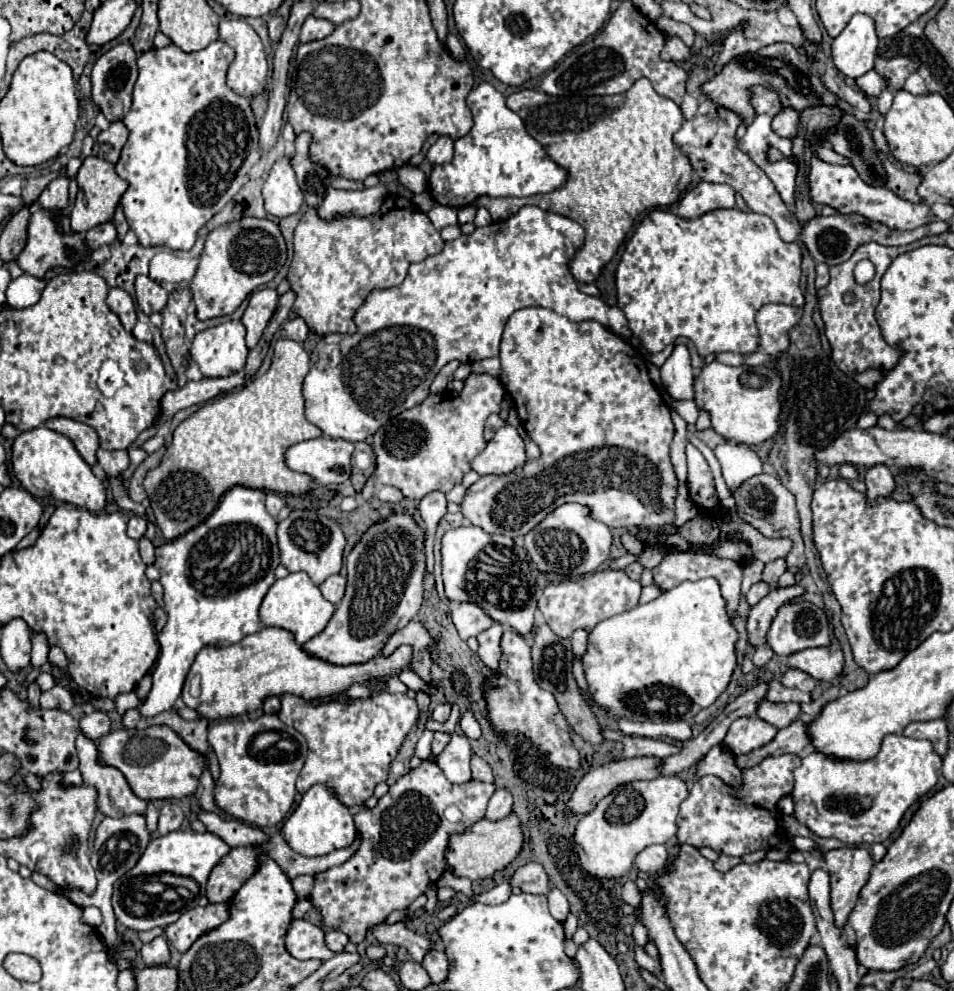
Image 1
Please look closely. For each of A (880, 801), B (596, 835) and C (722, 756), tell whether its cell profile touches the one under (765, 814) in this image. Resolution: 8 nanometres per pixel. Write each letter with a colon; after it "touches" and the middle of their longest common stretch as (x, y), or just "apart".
A: touches (793, 775)
B: touches (679, 811)
C: touches (724, 781)

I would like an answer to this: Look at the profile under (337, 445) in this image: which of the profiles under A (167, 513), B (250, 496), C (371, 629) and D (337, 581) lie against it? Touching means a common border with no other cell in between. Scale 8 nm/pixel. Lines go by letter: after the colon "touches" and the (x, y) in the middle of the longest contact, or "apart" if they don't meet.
A: touches (299, 471)
B: apart
C: apart
D: apart

